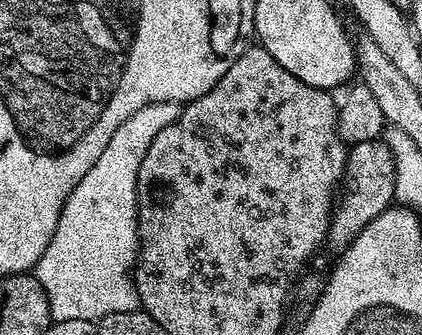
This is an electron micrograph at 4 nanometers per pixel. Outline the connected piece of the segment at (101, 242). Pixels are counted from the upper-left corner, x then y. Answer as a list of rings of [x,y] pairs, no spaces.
[[[156,102],[147,104],[147,108],[139,108],[139,112],[127,116],[123,124],[115,131],[115,136],[107,140],[107,148],[103,148],[103,156],[95,160],[91,172],[75,184],[71,196],[63,204],[63,212],[59,216],[59,224],[55,228],[55,236],[51,236],[51,244],[47,244],[47,252],[38,260],[35,273],[39,284],[47,292],[49,307],[54,319],[66,318],[104,318],[107,314],[122,314],[138,309],[137,285],[133,283],[133,272],[137,261],[139,243],[137,241],[137,177],[139,166],[143,164],[143,156],[147,148],[151,148],[151,140],[167,128],[175,120],[179,120],[182,103]]]

